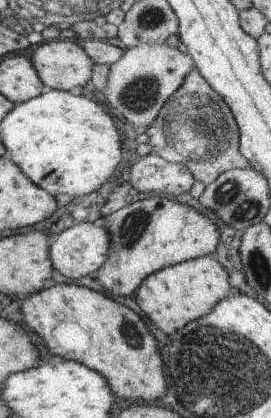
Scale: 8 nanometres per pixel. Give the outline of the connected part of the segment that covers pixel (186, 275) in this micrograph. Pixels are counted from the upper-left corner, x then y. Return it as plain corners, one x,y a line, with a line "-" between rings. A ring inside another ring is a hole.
207,255
151,273
140,284
134,297
140,305
140,313
144,313
158,329
172,337
172,333
180,331
187,323
208,315
219,301
228,298
229,279
230,275
214,255

